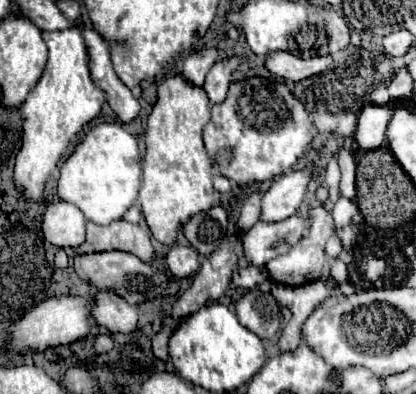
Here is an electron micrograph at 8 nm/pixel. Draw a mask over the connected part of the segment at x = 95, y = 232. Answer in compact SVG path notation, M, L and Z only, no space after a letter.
M117 220L109 226L97 226L87 222L87 238L79 246L79 252L93 254L109 250L123 250L139 256L141 260L151 260L151 234L143 230L139 224L131 224L125 220Z

